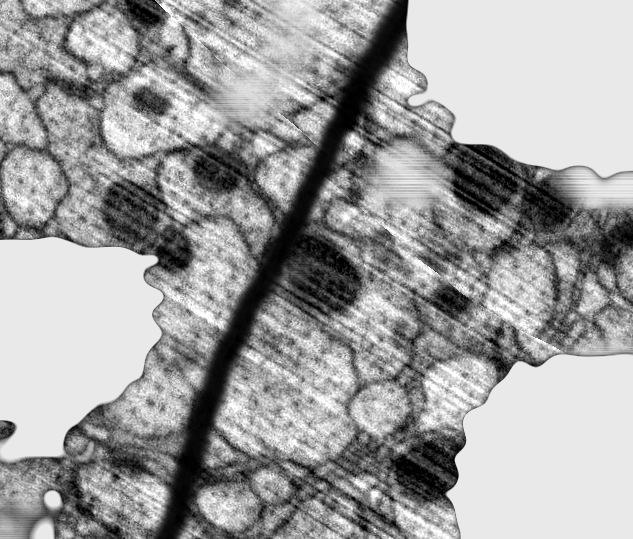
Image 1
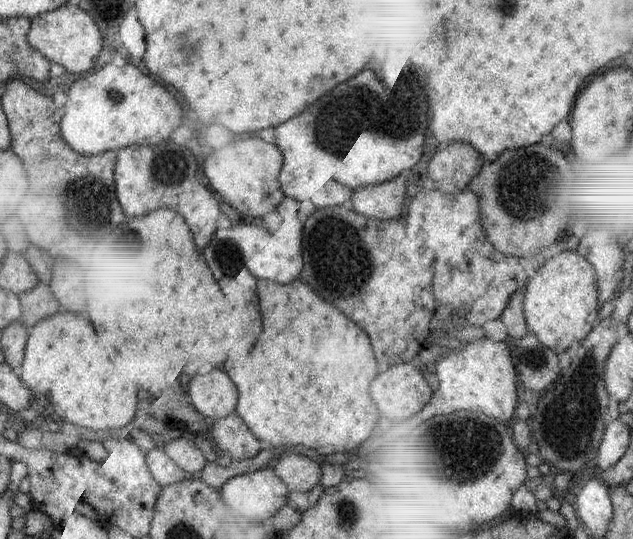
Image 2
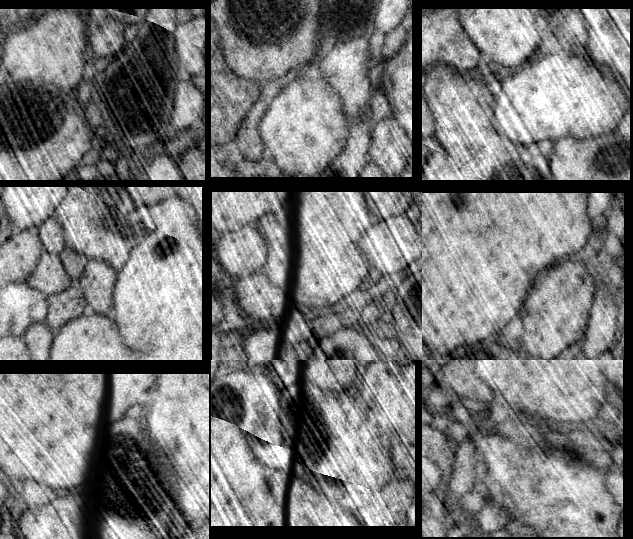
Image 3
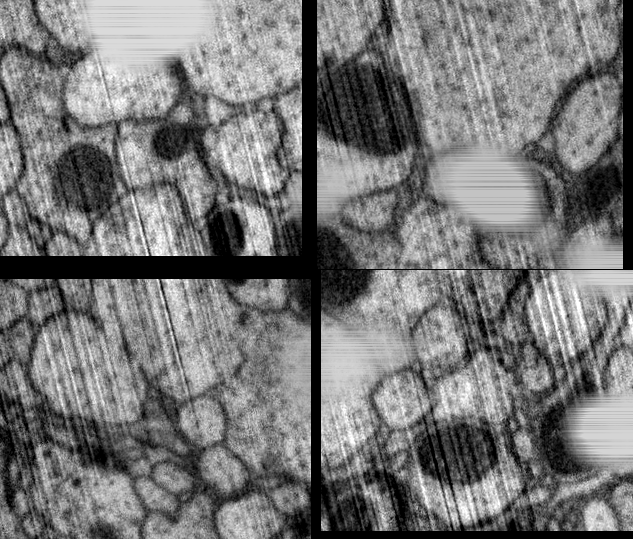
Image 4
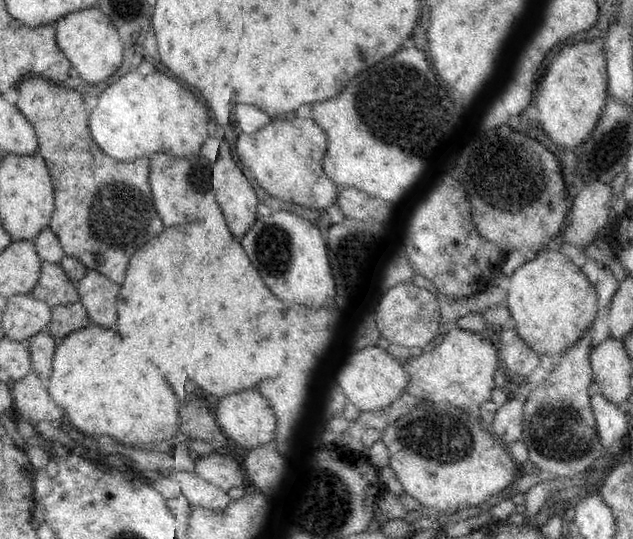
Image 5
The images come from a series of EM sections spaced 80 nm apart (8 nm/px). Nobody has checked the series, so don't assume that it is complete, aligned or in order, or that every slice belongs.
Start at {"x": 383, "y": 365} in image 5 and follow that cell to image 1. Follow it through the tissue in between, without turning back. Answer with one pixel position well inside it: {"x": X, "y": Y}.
{"x": 380, "y": 408}

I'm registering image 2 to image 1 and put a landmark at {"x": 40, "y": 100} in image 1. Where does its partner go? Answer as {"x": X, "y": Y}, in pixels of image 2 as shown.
{"x": 2, "y": 98}

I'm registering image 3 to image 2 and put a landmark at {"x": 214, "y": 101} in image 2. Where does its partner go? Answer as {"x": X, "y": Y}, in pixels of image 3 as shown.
{"x": 24, "y": 455}

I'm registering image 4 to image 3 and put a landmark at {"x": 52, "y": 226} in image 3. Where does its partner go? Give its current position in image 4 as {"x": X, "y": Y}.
{"x": 12, "y": 197}

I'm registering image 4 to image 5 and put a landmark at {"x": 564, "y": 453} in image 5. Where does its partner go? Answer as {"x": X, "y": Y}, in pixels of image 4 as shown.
{"x": 578, "y": 463}

